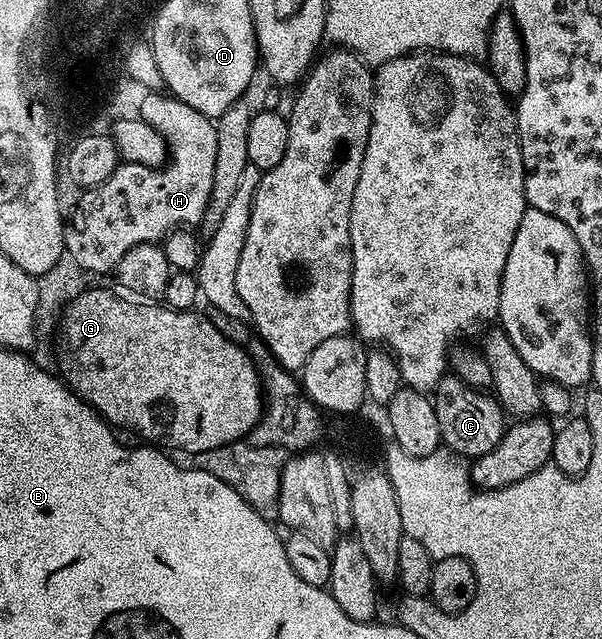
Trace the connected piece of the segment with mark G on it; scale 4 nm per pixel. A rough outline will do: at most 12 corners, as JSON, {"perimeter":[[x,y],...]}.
{"perimeter":[[86,288],[61,381],[194,456],[262,415],[246,347],[204,313]]}

